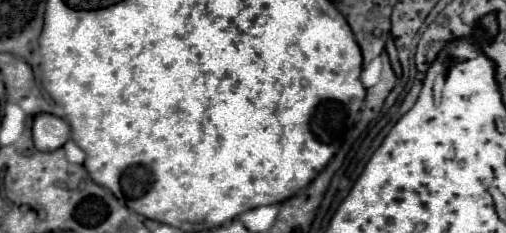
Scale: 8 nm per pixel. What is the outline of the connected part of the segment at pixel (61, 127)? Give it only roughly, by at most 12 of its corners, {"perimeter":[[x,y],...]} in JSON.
{"perimeter":[[37,114],[37,150],[57,150],[69,140],[67,120]]}

